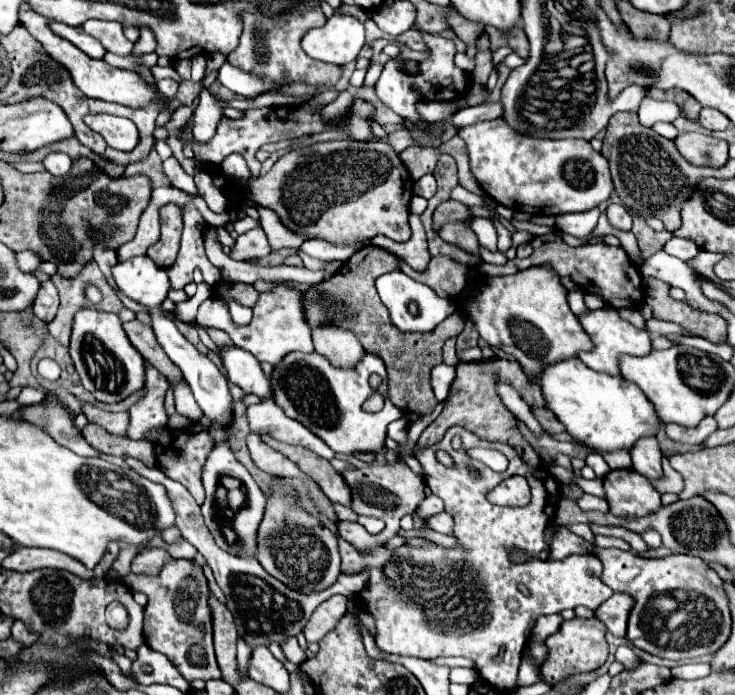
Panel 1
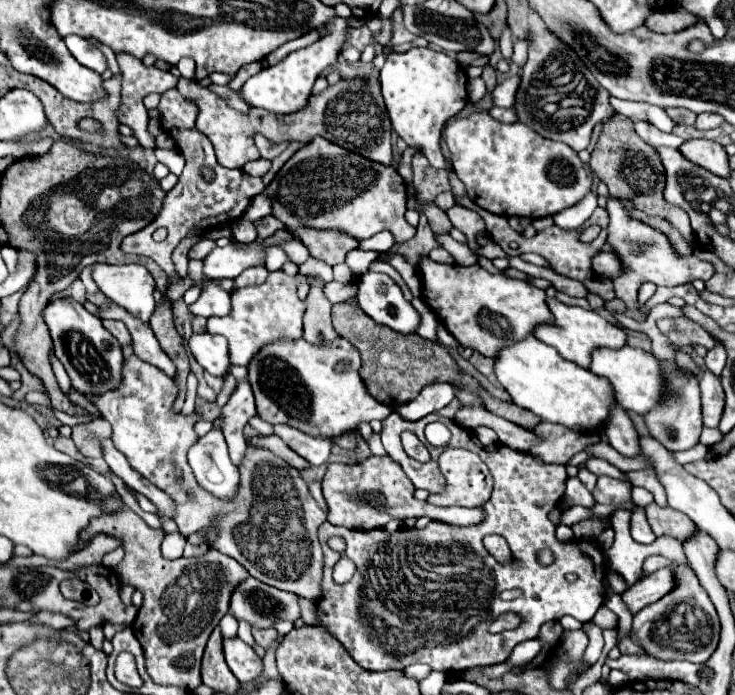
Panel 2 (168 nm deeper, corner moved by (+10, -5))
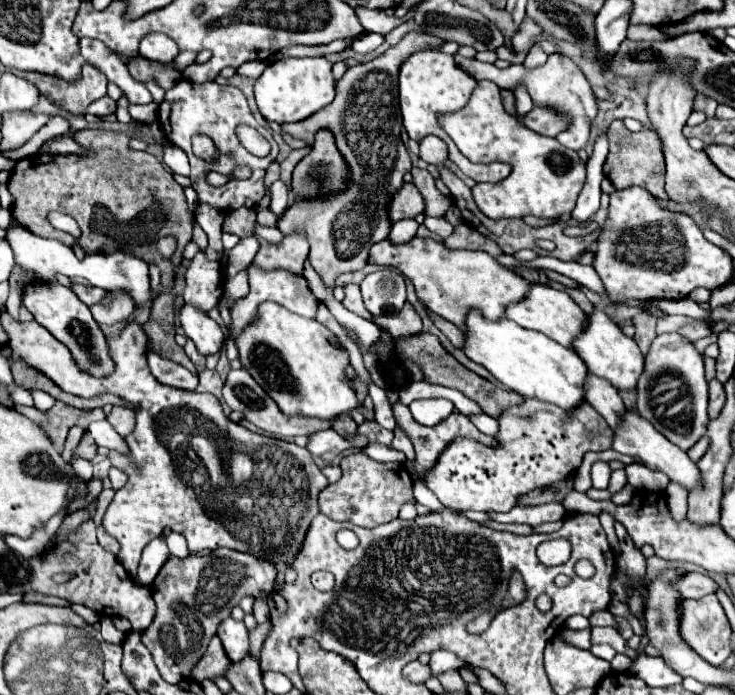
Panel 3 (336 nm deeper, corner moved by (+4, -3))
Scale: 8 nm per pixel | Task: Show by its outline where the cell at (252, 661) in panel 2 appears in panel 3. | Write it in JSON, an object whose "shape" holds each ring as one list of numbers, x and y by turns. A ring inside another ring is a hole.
{"shape":[[229,616,227,620,221,622,217,634,219,634,223,648,225,648,227,656,231,658,231,662,239,662,249,654,249,632,243,622,235,622]]}

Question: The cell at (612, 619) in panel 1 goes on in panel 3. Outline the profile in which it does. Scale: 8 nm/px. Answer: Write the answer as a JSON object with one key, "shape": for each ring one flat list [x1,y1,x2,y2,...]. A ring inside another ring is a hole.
{"shape":[[687,572,681,574,675,582,671,582,673,586,677,586,675,590,679,592,681,598,703,598,707,594,713,594,717,590,717,584,705,576,705,574,697,574,697,572]]}

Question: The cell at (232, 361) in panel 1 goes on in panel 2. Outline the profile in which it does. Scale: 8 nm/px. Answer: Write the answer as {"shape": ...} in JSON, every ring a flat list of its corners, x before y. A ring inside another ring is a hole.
{"shape":[[193,332,187,346,195,356,195,360,209,374,223,378,231,370,227,340,223,336,209,334,209,332]]}

